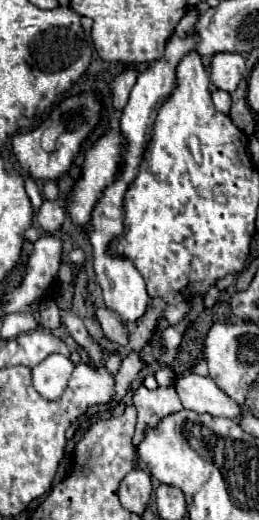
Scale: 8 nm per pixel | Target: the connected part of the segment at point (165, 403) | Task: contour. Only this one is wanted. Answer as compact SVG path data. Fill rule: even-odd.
M140 385L138 389L134 389L132 393L132 403L138 411L138 425L136 425L136 435L132 439L132 445L138 447L140 439L144 437L144 431L148 427L154 427L164 415L170 415L172 411L180 411L182 403L180 399L176 399L176 391L174 387L168 389L146 389L144 385Z

